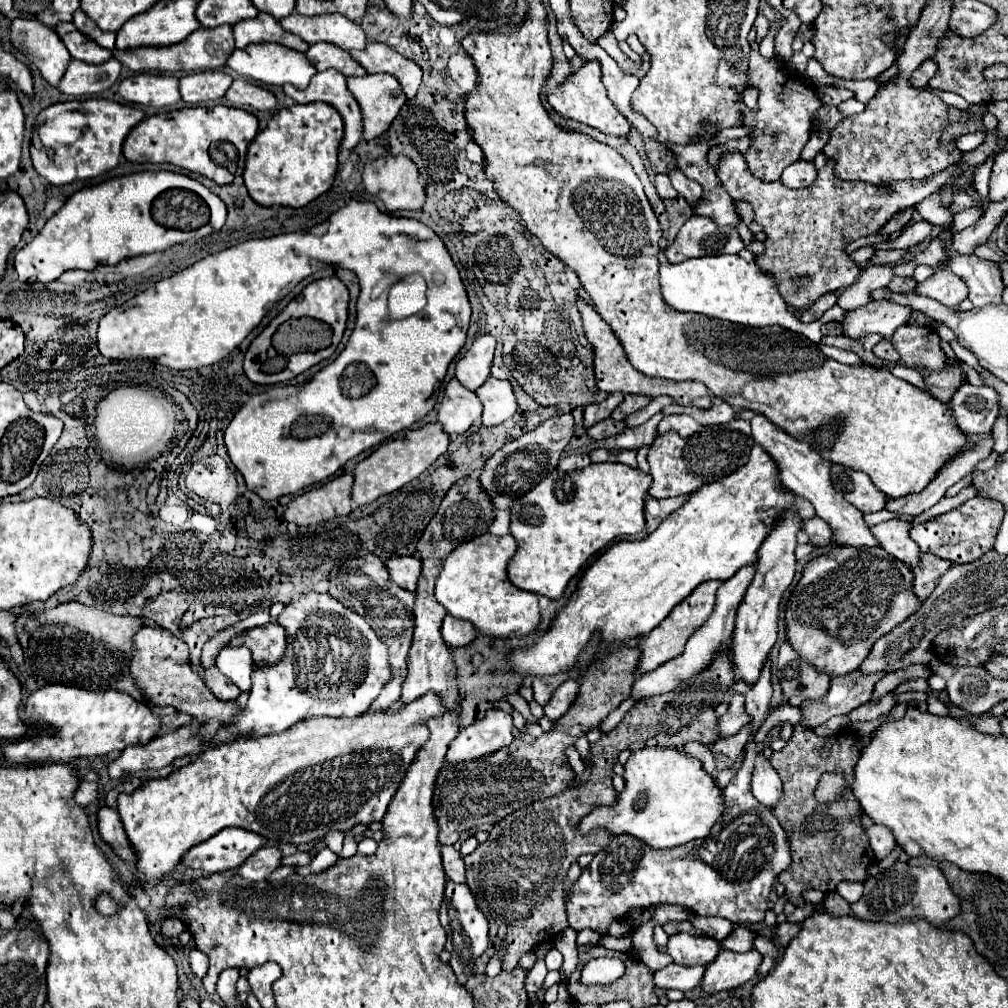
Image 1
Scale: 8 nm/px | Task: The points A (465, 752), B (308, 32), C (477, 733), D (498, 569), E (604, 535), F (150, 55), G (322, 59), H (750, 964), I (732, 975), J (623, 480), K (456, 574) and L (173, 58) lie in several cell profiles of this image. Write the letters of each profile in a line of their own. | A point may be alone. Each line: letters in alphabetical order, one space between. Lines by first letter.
A C
B
D K
E J
F L
G
H I

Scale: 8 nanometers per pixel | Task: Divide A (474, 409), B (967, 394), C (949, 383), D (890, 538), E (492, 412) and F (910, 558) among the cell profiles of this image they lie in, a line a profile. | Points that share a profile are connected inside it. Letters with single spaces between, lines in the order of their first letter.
A
B
C
D F
E

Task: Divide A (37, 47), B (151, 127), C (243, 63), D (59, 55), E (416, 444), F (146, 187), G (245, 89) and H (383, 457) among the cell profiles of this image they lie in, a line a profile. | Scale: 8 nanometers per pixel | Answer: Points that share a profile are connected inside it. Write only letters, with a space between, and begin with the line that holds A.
A D
B
C
E H
F
G

